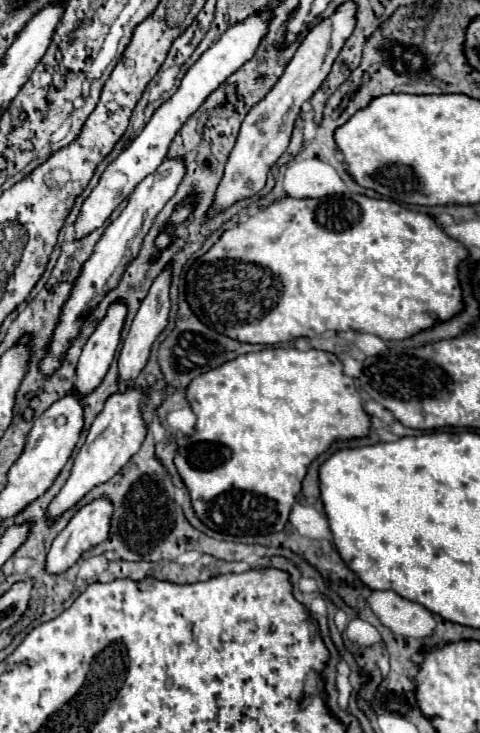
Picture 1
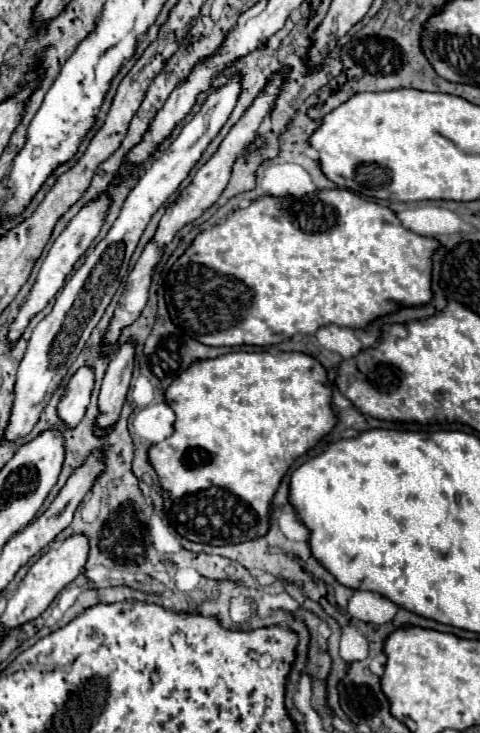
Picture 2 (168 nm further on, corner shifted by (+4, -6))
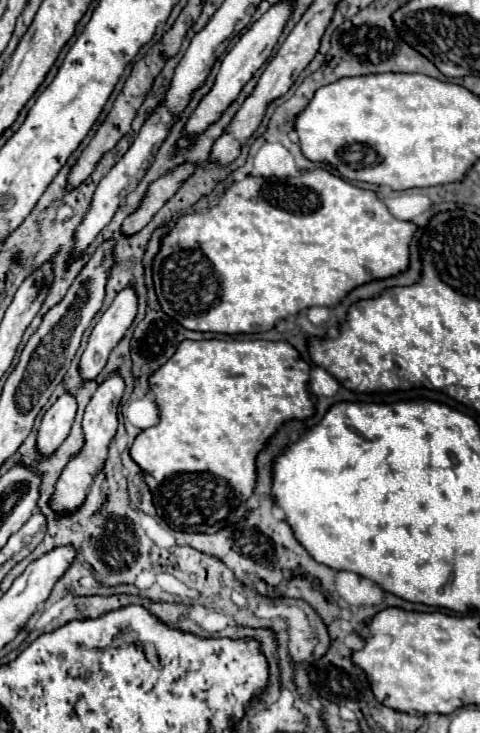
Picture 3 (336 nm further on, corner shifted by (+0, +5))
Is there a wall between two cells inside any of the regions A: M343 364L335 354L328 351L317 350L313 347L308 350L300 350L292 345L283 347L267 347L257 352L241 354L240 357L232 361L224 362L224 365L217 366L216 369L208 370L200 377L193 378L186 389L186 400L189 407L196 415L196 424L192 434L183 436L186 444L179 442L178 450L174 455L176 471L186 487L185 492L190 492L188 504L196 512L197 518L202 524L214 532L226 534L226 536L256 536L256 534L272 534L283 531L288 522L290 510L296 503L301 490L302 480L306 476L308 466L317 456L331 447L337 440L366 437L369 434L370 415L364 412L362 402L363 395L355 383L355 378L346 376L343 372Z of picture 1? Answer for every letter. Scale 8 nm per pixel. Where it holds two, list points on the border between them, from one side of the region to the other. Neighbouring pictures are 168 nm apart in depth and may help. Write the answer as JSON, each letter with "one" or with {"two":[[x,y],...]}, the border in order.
{"A":"one"}

